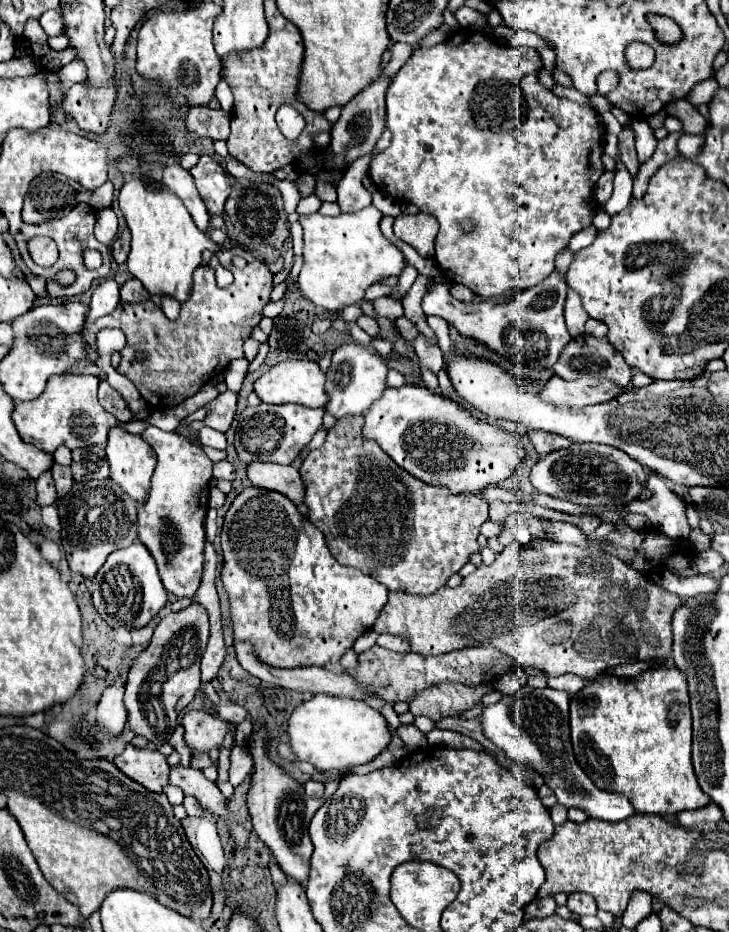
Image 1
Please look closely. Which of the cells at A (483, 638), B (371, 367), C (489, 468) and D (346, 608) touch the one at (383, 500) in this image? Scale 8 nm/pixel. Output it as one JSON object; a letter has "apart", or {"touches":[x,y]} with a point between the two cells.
{"A":{"touches":[417,594]},"B":{"touches":[349,416]},"C":{"touches":[405,469]},"D":{"touches":[341,563]}}

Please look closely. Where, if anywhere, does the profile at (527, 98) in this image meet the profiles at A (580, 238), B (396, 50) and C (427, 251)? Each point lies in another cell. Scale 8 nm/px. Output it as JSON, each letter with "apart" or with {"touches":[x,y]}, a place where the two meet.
{"A":{"touches":[576,232]},"B":{"touches":[404,63]},"C":{"touches":[437,231]}}

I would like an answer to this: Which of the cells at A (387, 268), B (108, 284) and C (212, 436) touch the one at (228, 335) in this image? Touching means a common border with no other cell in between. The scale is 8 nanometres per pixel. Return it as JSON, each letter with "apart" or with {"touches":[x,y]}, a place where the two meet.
{"A":"apart","B":{"touches":[103,315]},"C":"apart"}

